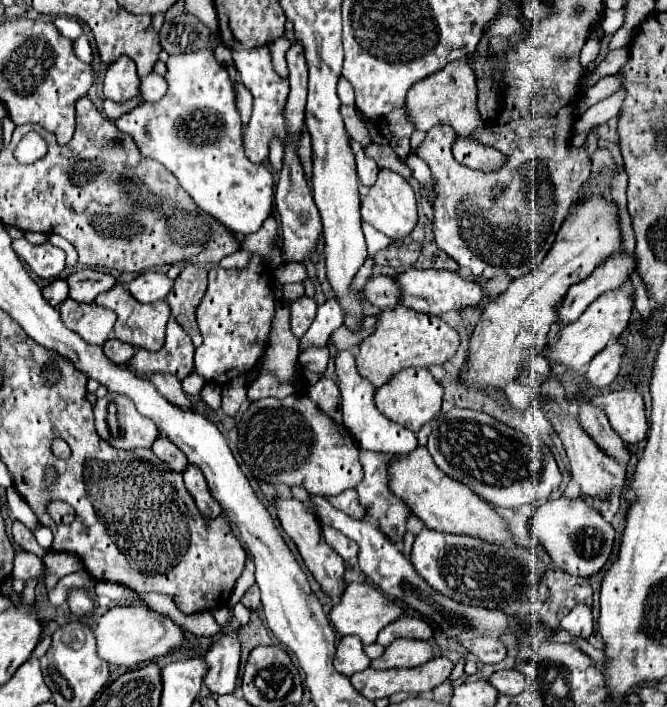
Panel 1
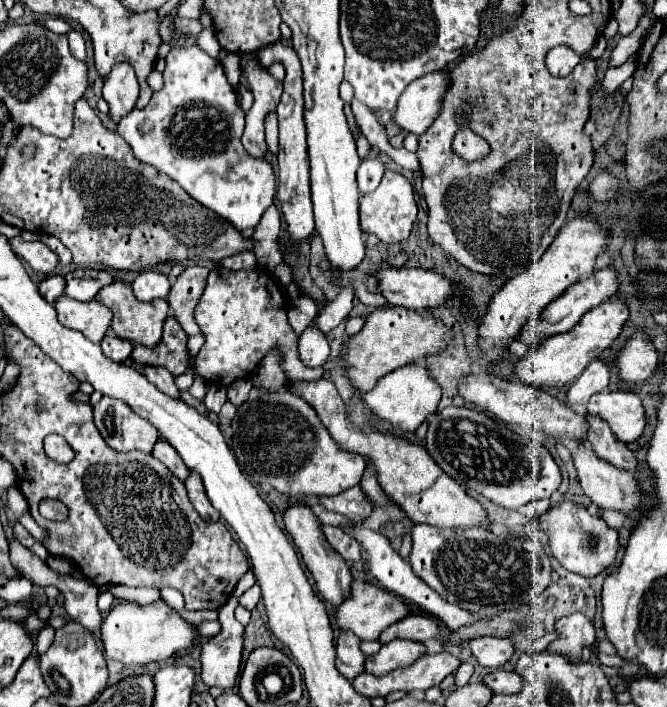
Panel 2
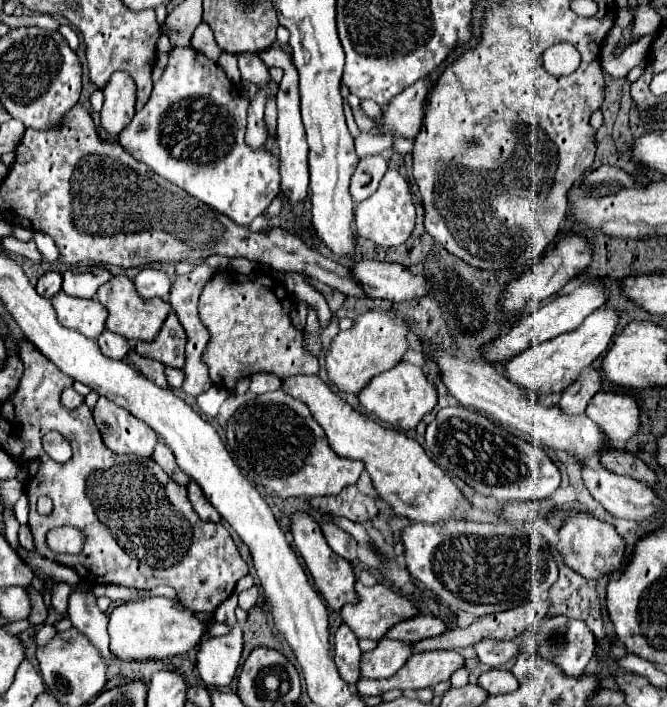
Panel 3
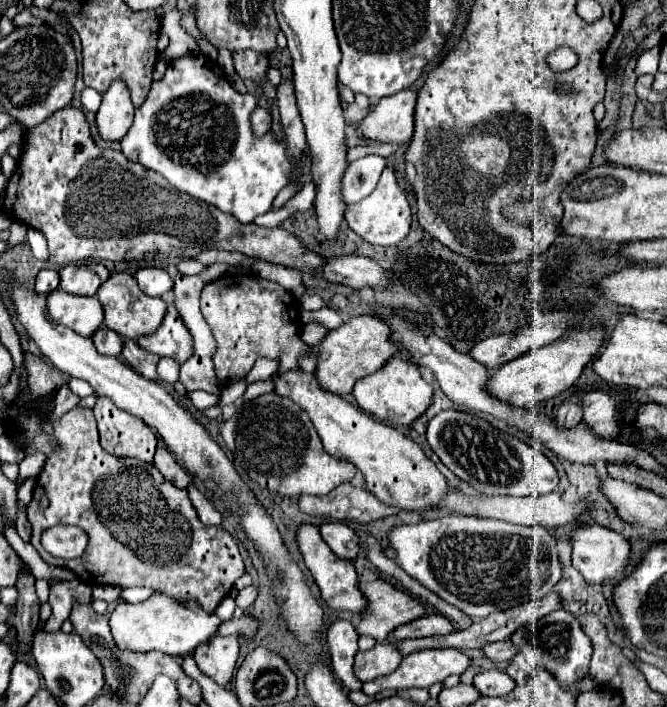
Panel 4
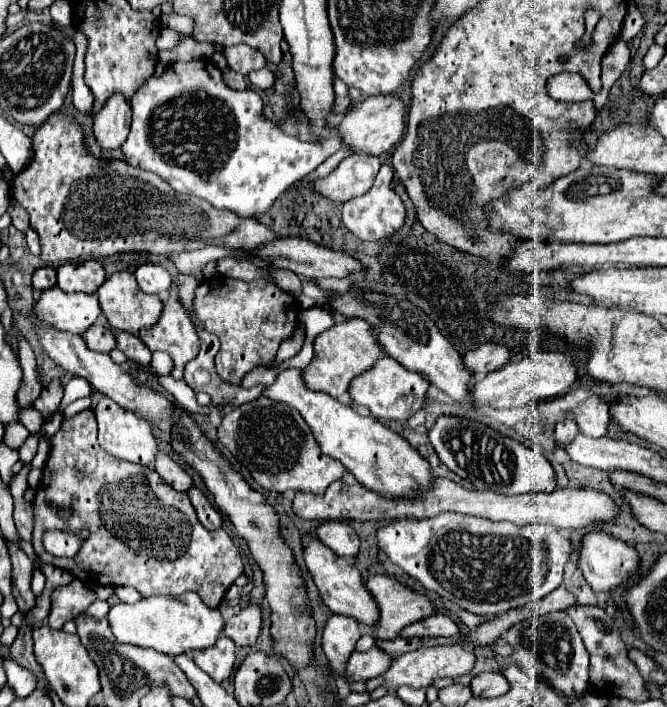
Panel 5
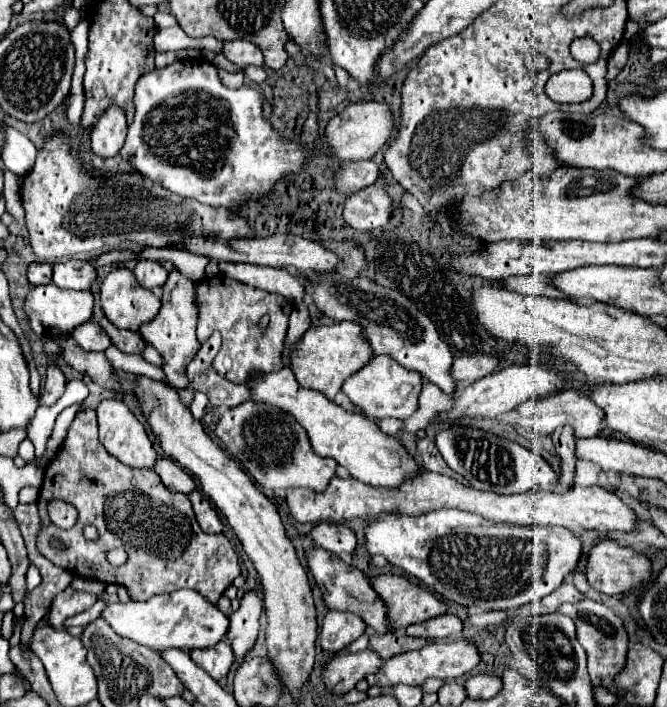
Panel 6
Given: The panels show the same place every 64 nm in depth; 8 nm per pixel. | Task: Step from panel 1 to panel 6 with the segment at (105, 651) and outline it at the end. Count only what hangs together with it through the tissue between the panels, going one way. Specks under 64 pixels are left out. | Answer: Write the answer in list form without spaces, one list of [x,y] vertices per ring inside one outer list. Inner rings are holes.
[[[176,590],[172,594],[152,596],[146,602],[108,604],[102,612],[102,618],[118,636],[130,638],[156,652],[164,652],[168,648],[180,648],[184,652],[194,648],[208,648],[218,644],[220,638],[228,632],[228,618],[196,590]]]

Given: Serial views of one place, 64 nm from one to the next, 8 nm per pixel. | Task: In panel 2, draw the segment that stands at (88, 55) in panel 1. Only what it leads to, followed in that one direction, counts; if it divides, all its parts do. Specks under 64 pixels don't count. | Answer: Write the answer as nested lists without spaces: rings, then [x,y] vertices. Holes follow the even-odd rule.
[[[72,30],[70,34],[68,34],[68,40],[70,40],[70,50],[72,50],[72,54],[78,58],[78,60],[86,60],[86,40],[84,40],[84,36],[78,32],[78,30]]]

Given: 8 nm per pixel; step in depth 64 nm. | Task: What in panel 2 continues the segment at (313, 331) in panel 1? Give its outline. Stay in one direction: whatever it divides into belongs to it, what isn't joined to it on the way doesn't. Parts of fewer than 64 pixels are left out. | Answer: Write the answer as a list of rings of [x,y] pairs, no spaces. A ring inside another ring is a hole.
[[[342,288],[340,294],[332,302],[322,304],[322,308],[318,310],[318,316],[314,320],[314,326],[326,336],[338,324],[348,320],[350,310],[352,310],[352,300],[354,300],[354,288]]]

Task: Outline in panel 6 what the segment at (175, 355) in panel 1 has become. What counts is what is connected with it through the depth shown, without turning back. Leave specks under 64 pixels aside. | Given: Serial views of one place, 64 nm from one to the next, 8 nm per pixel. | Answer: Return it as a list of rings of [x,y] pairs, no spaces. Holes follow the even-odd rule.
[[[178,270],[170,272],[168,282],[164,284],[162,308],[160,308],[158,316],[140,328],[142,338],[162,354],[164,372],[166,372],[170,384],[176,386],[176,388],[186,388],[188,386],[186,366],[192,360],[192,356],[196,356],[196,352],[200,350],[200,342],[196,338],[196,322],[198,322],[196,312],[198,312],[198,308],[194,304],[194,286],[196,284],[188,278],[184,278]]]

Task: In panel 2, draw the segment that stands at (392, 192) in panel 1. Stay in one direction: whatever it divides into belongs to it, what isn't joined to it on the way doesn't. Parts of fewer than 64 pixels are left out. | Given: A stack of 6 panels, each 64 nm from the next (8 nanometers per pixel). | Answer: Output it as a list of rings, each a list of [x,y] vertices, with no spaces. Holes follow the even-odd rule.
[[[384,172],[378,188],[360,198],[360,226],[362,230],[374,232],[386,244],[404,242],[416,220],[416,196],[410,180],[398,172]]]

